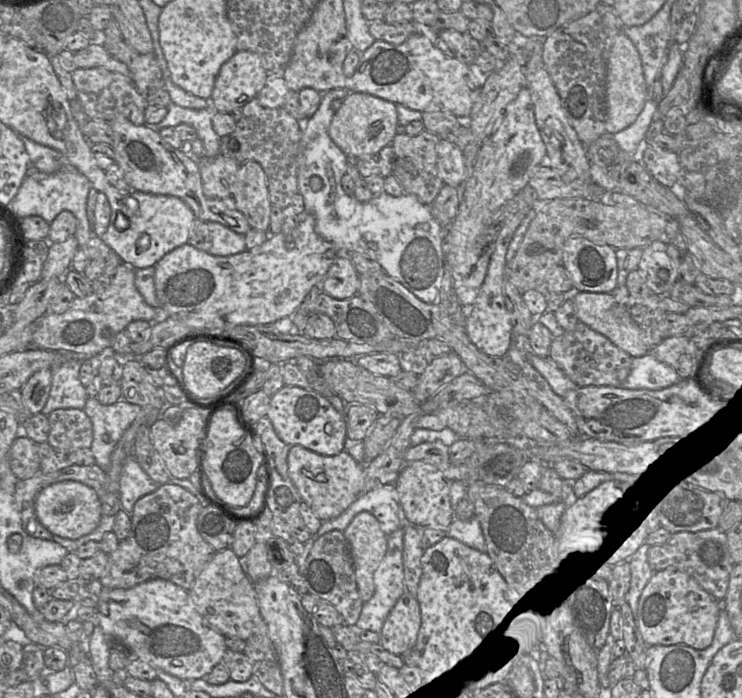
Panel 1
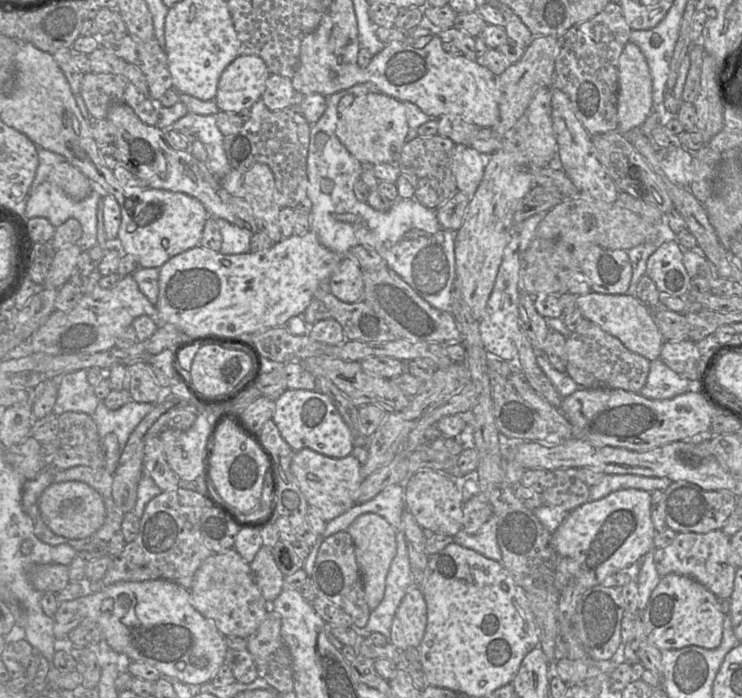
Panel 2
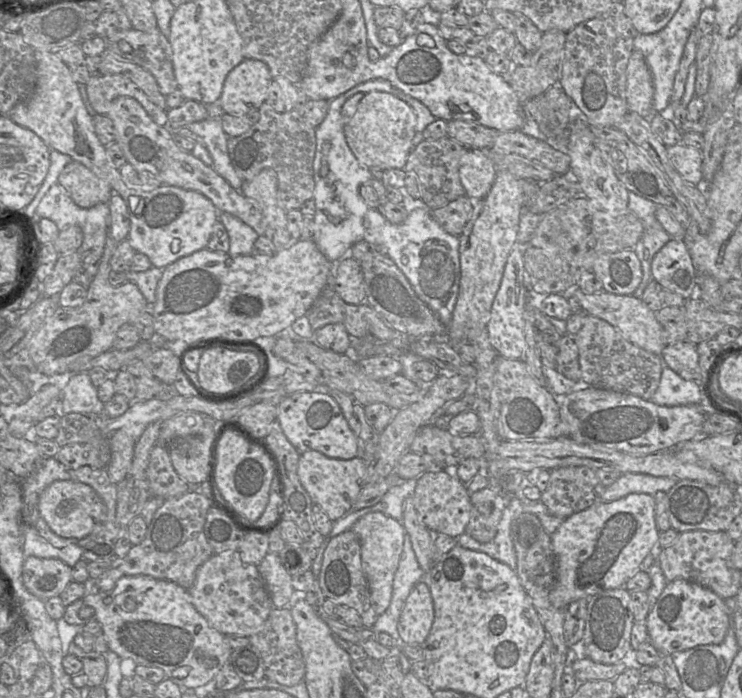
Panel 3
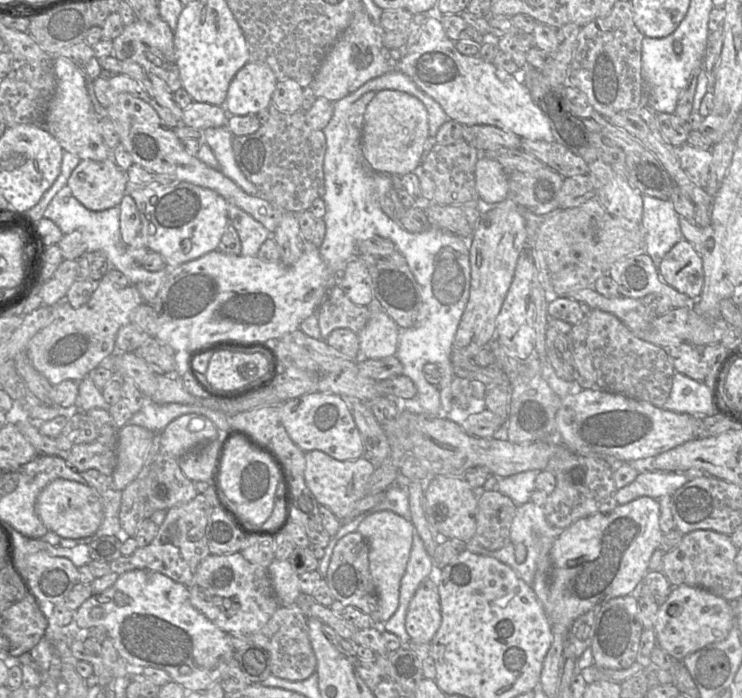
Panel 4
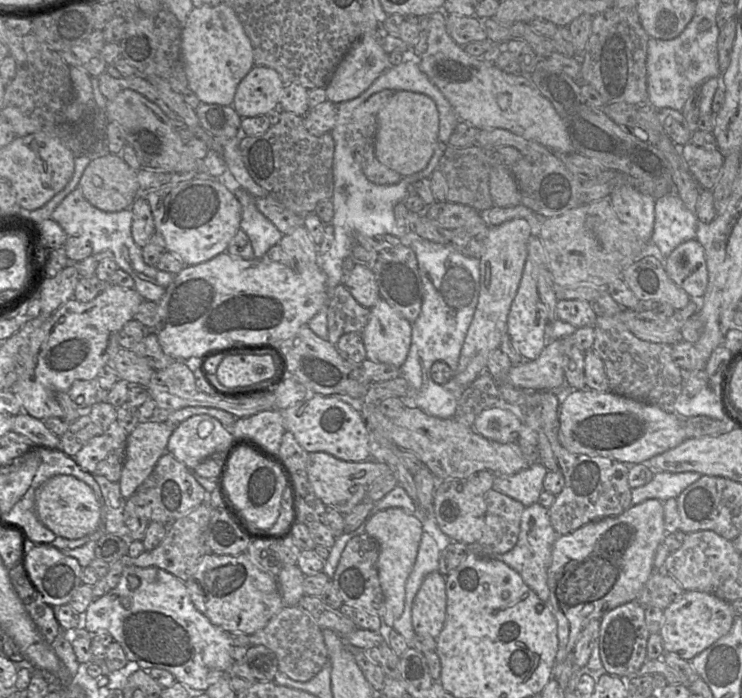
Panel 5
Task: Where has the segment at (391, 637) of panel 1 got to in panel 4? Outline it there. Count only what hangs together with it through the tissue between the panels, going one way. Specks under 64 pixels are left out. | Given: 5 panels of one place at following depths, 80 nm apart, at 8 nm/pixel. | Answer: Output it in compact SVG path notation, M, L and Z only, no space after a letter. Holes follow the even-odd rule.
M424 579L409 602L405 628L411 640L430 642L441 624L441 604L438 586Z

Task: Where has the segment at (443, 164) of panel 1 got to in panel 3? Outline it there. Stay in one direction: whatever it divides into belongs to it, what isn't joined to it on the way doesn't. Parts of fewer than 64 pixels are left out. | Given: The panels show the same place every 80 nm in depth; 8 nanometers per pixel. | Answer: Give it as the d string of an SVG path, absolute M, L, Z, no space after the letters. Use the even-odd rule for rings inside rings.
M467 148L459 165L459 176L466 195L484 198L494 183L497 171L496 164L485 152Z

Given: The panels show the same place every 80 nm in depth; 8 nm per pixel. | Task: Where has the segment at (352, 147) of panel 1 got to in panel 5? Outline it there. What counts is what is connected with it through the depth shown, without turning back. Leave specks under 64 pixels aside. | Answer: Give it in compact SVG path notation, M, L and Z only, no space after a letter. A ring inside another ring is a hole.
M395 91L377 114L375 155L403 177L421 172L429 164L439 141L439 112L427 95Z

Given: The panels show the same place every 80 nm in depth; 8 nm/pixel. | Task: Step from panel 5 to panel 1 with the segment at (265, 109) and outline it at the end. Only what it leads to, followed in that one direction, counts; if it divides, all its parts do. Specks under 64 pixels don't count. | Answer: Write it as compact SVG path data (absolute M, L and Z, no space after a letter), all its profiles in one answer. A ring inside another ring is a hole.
M236 51L216 76L210 106L217 112L233 113L257 97L267 75L257 53Z

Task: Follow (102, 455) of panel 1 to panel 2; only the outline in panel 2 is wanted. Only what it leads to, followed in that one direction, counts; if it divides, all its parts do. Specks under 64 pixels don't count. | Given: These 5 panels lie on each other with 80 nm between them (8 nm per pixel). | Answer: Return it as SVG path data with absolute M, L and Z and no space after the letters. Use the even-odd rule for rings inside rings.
M102 401L91 415L102 440L107 434L117 436L120 450L140 421L152 410L154 404L129 401L117 410L109 410Z

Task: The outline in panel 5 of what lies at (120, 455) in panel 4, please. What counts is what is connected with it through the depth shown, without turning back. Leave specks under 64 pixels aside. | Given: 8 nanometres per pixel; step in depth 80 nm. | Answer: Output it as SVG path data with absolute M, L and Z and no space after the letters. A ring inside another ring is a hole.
M139 422L128 434L125 460L118 482L124 499L135 493L160 457L167 453L168 440L176 426L165 422Z

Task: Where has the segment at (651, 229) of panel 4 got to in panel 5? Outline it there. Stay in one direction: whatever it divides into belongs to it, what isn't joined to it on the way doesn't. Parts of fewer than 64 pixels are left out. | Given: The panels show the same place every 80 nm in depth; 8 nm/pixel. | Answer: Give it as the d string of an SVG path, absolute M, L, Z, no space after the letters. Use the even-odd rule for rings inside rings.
M676 194L655 199L655 222L650 242L665 256L680 244L696 238L698 219L694 212L689 211Z

